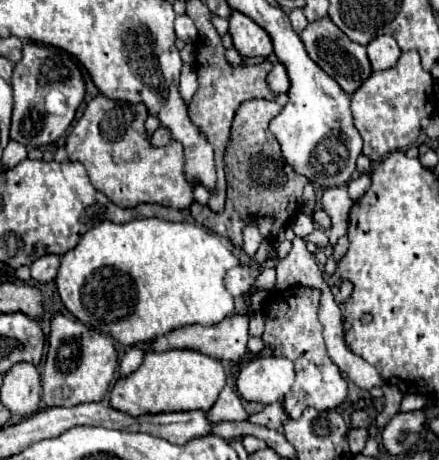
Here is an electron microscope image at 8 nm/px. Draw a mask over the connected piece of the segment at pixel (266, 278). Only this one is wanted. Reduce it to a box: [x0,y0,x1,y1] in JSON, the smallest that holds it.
[245,266,276,297]

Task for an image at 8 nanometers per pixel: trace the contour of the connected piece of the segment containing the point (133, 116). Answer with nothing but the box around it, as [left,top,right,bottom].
[66,94,194,210]

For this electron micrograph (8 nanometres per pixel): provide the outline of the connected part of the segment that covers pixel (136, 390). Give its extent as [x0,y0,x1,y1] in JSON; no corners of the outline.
[110,350,226,416]

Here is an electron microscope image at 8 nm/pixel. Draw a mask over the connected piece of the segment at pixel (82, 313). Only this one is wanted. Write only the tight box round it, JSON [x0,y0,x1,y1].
[56,218,238,346]

